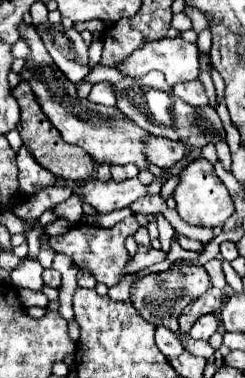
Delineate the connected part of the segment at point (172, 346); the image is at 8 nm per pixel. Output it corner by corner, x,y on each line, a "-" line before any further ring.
157,327
157,331
155,331
155,343
157,343
159,351
165,357
173,357
173,355
185,353
183,341
177,335
173,335
173,331
165,331
165,327

